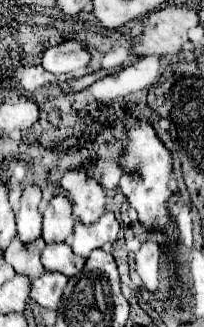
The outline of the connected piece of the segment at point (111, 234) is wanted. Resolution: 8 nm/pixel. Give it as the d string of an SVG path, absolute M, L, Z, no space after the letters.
M104 213L98 223L82 225L76 223L74 237L72 237L72 251L78 257L88 259L94 249L106 249L116 241L120 231L120 223L116 221L114 213Z

